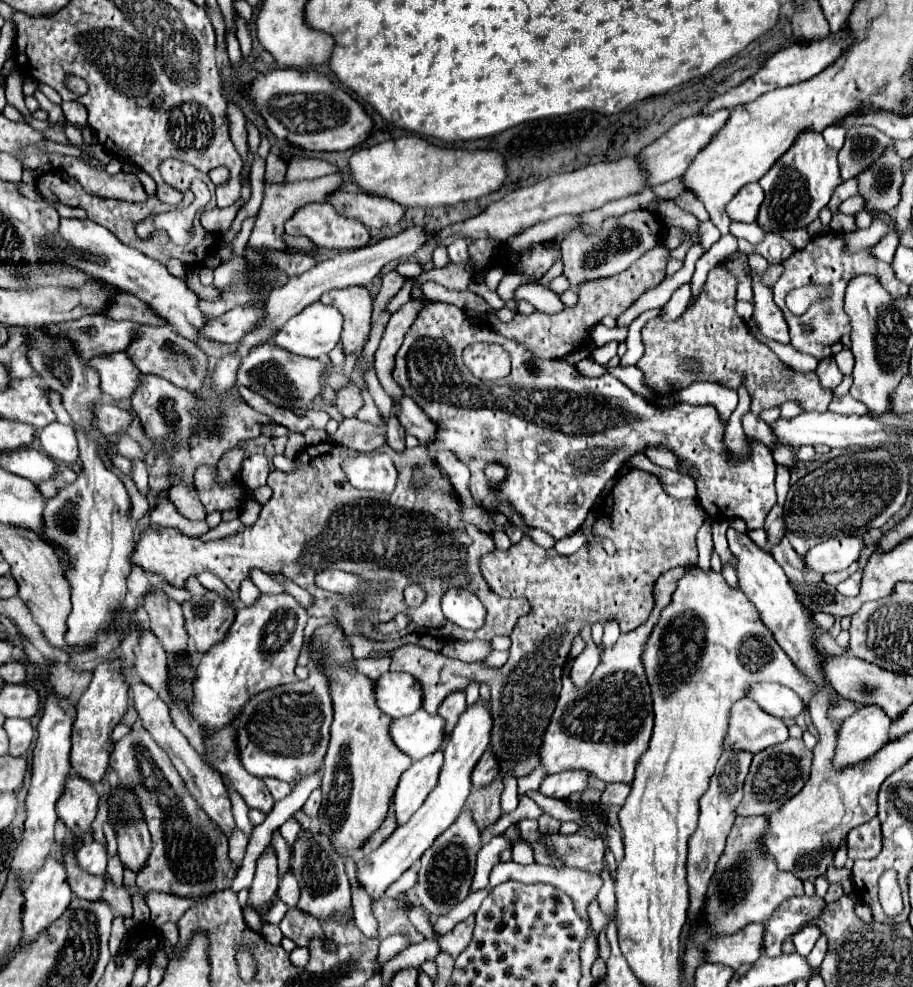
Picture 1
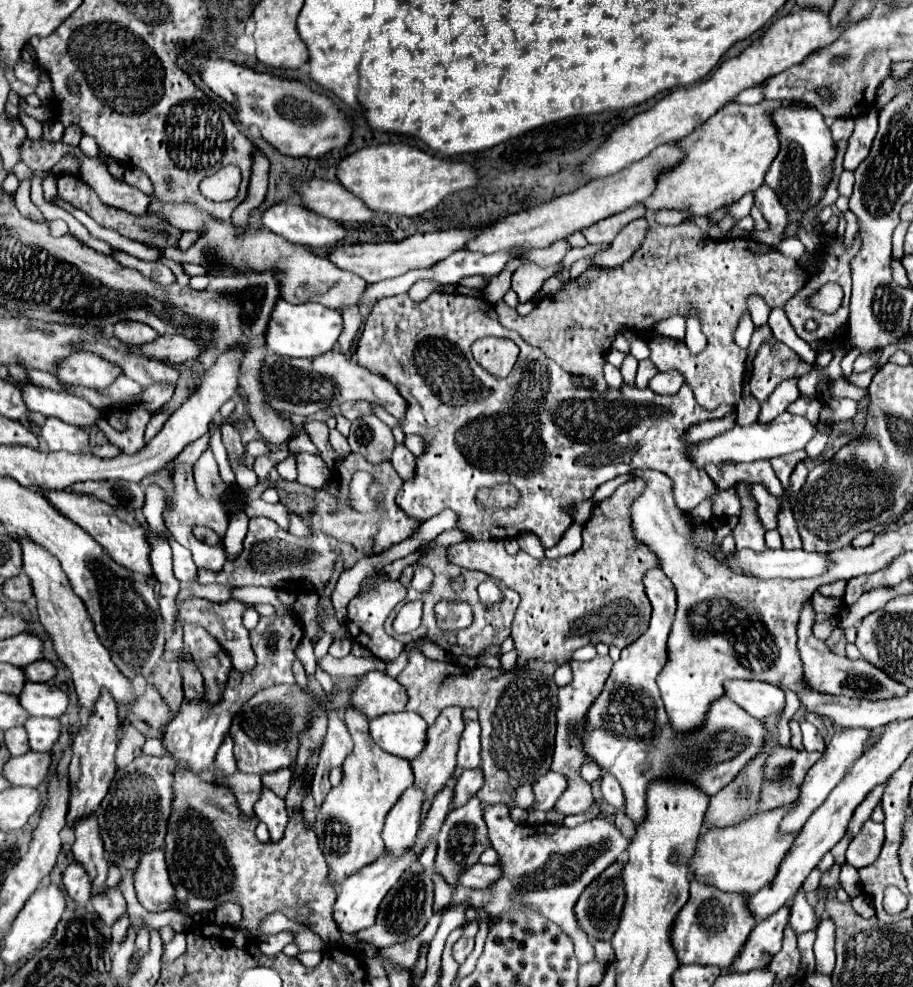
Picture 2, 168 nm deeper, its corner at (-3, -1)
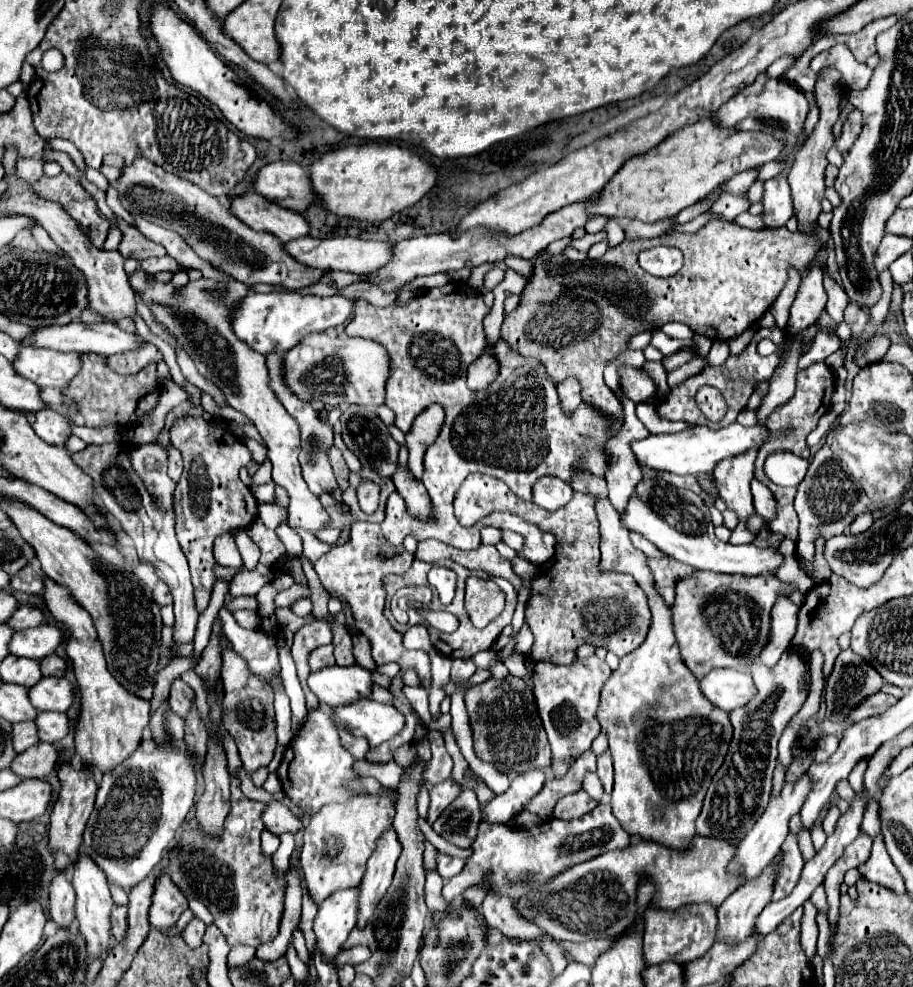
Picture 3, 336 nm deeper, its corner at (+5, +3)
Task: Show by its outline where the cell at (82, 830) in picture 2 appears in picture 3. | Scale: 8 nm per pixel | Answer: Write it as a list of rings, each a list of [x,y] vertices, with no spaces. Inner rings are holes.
[[[80,851],[76,863],[72,863],[72,883],[76,889],[76,919],[80,923],[80,933],[86,939],[88,953],[92,957],[106,953],[110,949],[110,921],[108,921],[108,917],[110,917],[110,909],[114,907],[114,901],[110,897],[108,883],[106,883],[102,869],[84,851]]]

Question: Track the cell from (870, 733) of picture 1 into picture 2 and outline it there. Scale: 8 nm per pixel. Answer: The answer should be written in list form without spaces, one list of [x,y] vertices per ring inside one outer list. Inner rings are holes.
[[[842,729],[838,731],[832,741],[828,743],[824,755],[812,765],[812,769],[806,773],[802,785],[800,785],[800,795],[794,801],[792,809],[784,815],[784,819],[780,821],[780,833],[790,835],[800,831],[800,827],[804,825],[804,821],[808,821],[808,817],[816,811],[816,807],[820,803],[824,803],[824,797],[828,797],[828,793],[836,787],[836,783],[844,777],[844,773],[848,773],[848,769],[854,765],[854,761],[864,753],[864,743],[870,737],[868,729]]]

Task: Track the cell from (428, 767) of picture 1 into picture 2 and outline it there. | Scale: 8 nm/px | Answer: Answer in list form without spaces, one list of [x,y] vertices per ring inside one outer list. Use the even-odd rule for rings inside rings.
[[[410,787],[404,797],[390,809],[386,817],[386,825],[382,831],[382,839],[386,845],[386,853],[400,857],[400,853],[408,853],[418,833],[418,817],[424,801],[424,793],[416,787]]]

